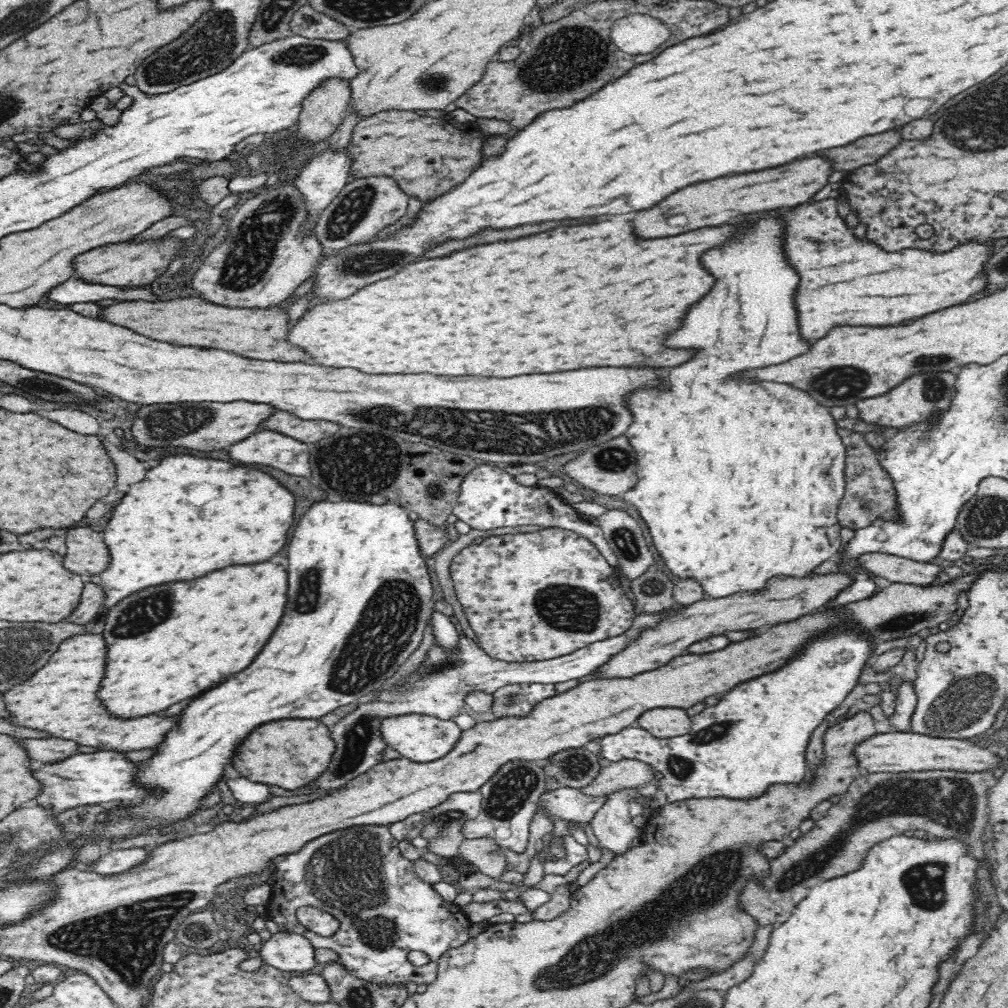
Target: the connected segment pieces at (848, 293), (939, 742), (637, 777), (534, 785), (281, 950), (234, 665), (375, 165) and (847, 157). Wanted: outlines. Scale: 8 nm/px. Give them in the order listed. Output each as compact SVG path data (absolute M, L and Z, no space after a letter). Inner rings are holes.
M832 198L802 204L800 208L784 212L782 218L784 218L784 254L788 256L788 264L792 264L800 274L800 286L796 288L796 310L800 318L800 336L804 336L804 340L822 338L828 334L830 328L840 324L888 326L910 318L918 318L936 310L944 310L948 306L956 306L964 302L968 296L982 292L988 284L988 278L982 274L982 270L994 252L992 250L994 241L972 240L944 254L916 248L904 252L886 252L868 238L862 240L856 236L848 236L852 230L848 230L846 222L840 218L836 202Z
M912 731L876 733L856 746L855 759L859 768L874 774L878 772L920 772L920 770L958 770L958 772L980 772L994 770L1000 764L996 750L981 748L965 739L936 738Z
M622 759L601 767L600 774L588 786L582 787L581 793L604 796L623 788L637 788L654 777L658 777L658 774L651 764L636 759Z
M510 760L478 788L481 794L480 814L459 828L462 836L466 839L489 836L497 844L510 848L513 854L522 854L528 846L528 828L537 812L539 796L546 791L546 782L547 776L541 761Z
M279 931L262 943L257 955L266 965L288 974L312 970L317 964L314 952L315 948L307 937Z
M246 564L228 566L200 580L192 582L172 582L144 588L142 592L126 596L112 608L104 610L106 621L104 638L108 644L106 676L100 684L100 700L112 716L136 718L146 714L156 714L170 708L182 698L196 696L216 684L220 684L230 674L236 674L258 656L264 644L270 640L280 624L286 608L288 594L288 574L282 564Z
M380 111L354 126L346 151L352 157L350 176L390 176L406 195L428 202L466 180L478 168L484 140L486 135L476 122L460 123L446 115L436 118L417 115L415 111Z
M890 130L878 136L868 136L868 138L860 138L854 144L848 144L844 148L832 148L828 152L818 152L820 156L828 156L834 162L836 170L854 171L854 168L860 168L867 164L874 164L880 160L880 156L884 156L886 152L890 152L892 148L896 148L896 144L902 142L900 132Z

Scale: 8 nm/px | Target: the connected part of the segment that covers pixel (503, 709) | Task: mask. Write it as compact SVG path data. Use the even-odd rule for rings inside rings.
M510 684L496 690L493 695L492 718L530 716L536 704L558 696L554 684Z

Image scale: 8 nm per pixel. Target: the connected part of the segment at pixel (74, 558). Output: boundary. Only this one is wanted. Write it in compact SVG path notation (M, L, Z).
M72 528L66 534L68 552L64 556L64 566L85 579L104 572L110 564L108 546L102 540L102 534L92 528Z

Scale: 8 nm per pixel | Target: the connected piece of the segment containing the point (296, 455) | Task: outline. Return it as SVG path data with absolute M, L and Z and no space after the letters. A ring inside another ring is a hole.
M266 430L266 432L258 432L258 434L238 442L238 444L234 444L230 448L230 458L238 460L242 464L266 464L266 466L272 466L272 468L280 468L286 474L310 478L310 462L308 462L308 458L310 458L312 446L312 443L298 442L298 440L292 440L290 436Z

